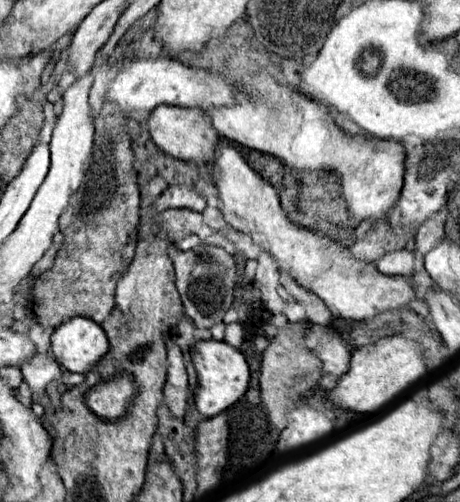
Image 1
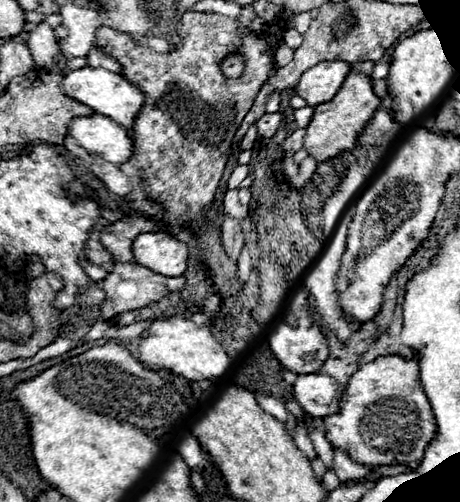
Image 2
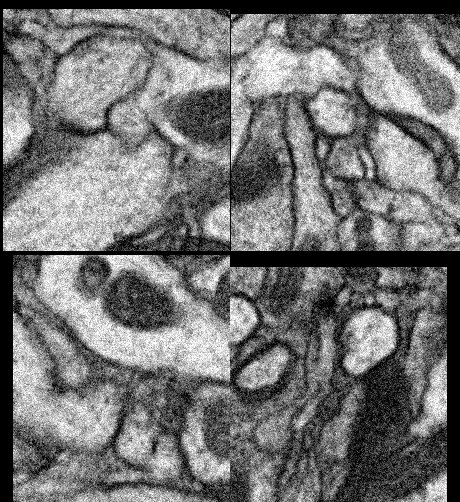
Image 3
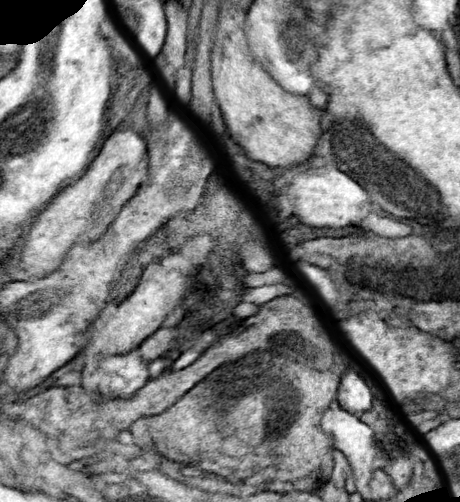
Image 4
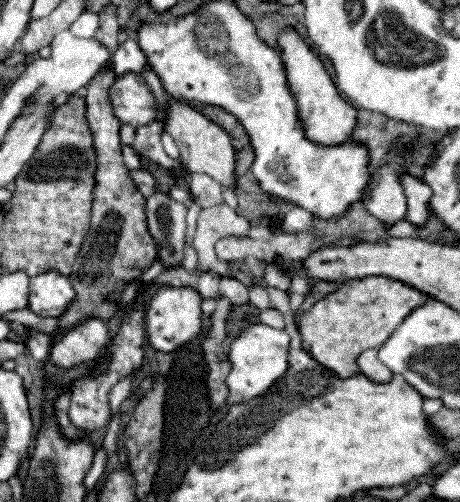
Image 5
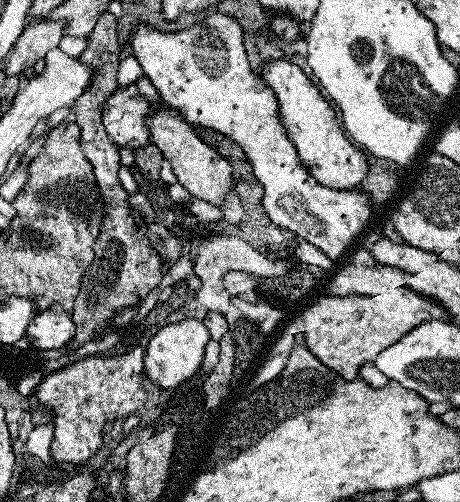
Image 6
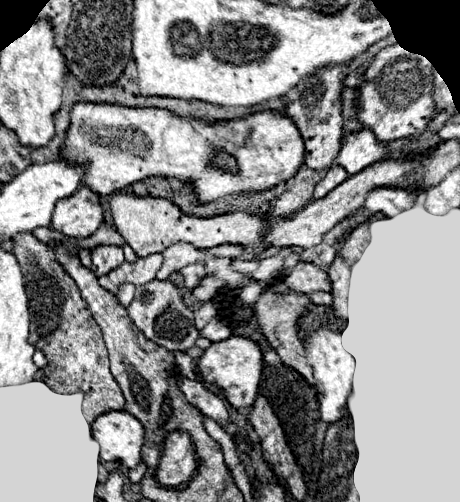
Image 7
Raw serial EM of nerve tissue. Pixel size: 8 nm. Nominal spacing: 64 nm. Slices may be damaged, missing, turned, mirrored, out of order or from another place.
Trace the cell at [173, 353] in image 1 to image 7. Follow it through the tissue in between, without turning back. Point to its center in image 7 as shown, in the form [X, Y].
[198, 395]

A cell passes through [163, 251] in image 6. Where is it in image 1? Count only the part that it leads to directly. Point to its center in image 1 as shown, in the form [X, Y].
[206, 279]

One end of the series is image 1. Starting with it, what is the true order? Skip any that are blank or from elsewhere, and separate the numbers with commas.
1, 7, 3, 5, 6, 4, 2

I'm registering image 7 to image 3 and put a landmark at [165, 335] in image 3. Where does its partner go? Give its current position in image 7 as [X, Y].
[289, 55]

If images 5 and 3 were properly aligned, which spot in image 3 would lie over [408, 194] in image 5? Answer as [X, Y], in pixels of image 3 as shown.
[155, 441]

